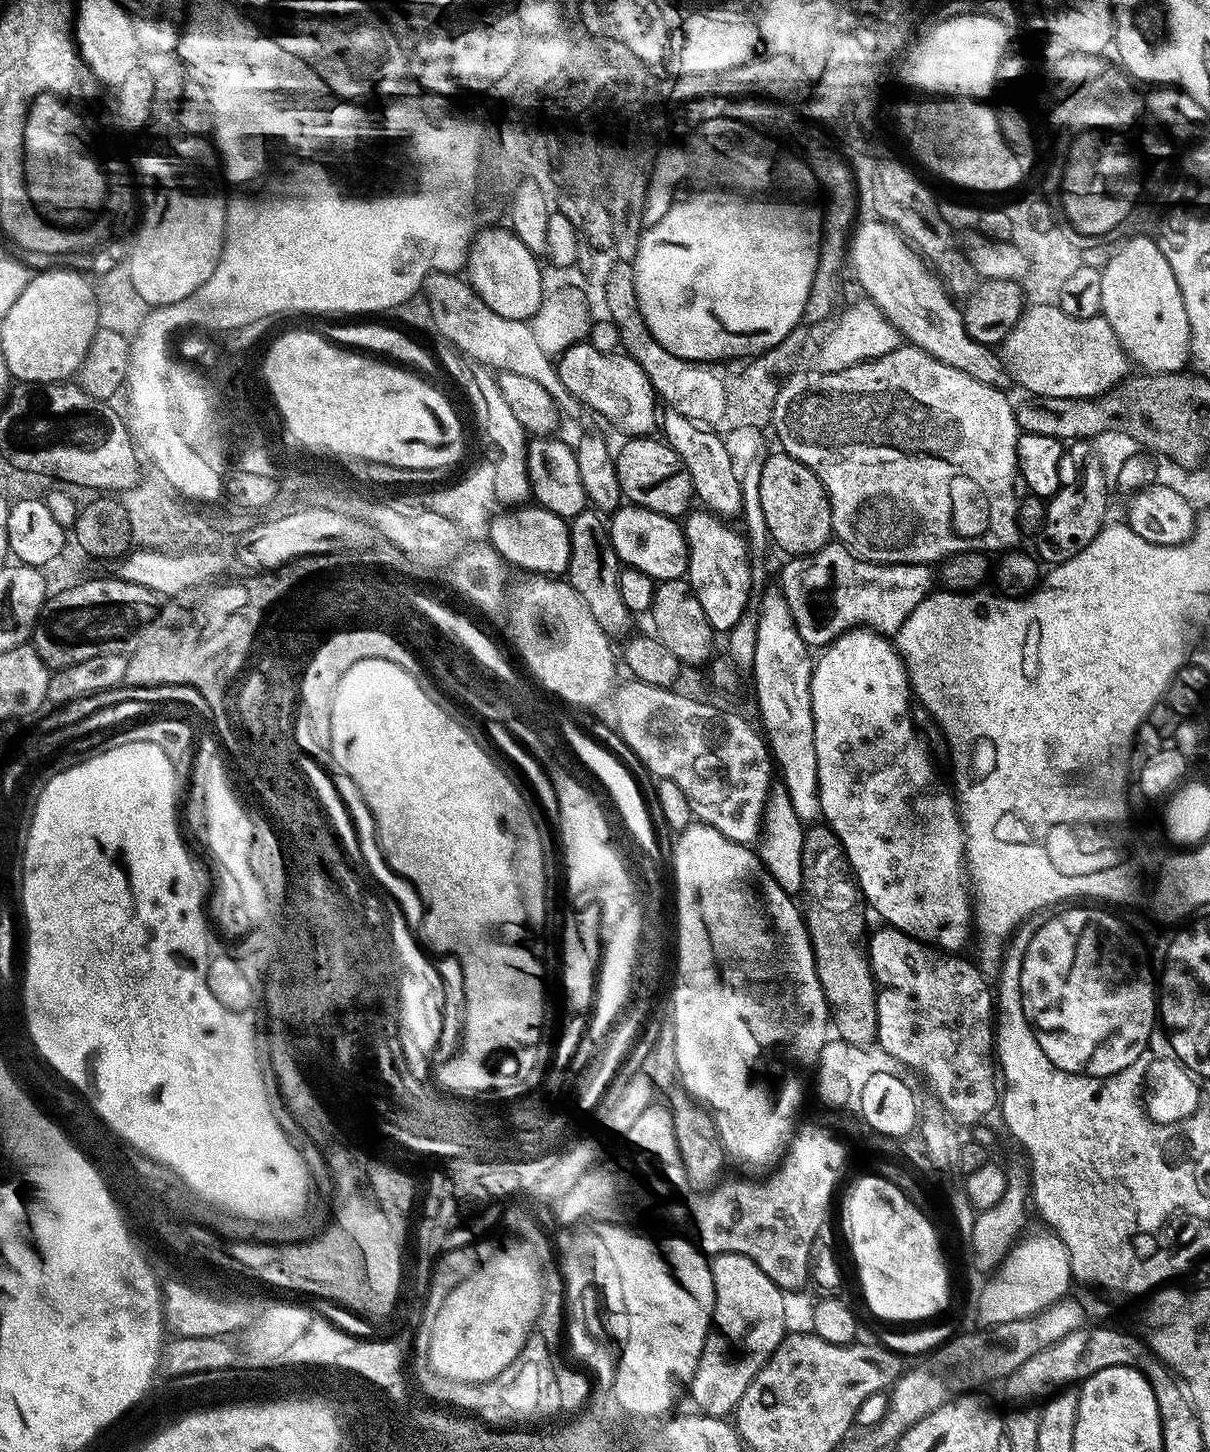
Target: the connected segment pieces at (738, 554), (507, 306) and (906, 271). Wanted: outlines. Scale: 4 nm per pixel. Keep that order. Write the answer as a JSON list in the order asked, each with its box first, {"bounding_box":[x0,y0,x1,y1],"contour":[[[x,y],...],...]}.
[{"bounding_box":[683,510,752,634],"contour":[[[692,510],[687,513],[683,521],[684,543],[688,550],[688,570],[686,579],[694,590],[694,598],[702,606],[706,618],[710,622],[713,633],[727,634],[739,620],[745,619],[744,611],[748,608],[748,595],[752,592],[752,564],[748,561],[750,545],[745,533],[739,527],[731,528],[727,519],[721,518],[715,512],[707,510]]]},{"bounding_box":[466,226,546,321],"contour":[[[493,226],[477,231],[468,249],[466,280],[482,302],[504,318],[531,321],[546,295],[540,277],[541,261],[512,232],[511,227]]]},{"bounding_box":[847,218,1012,391],"contour":[[[873,218],[873,220],[861,219],[855,225],[850,237],[847,259],[850,261],[850,272],[856,275],[860,288],[865,297],[882,310],[882,314],[895,328],[900,329],[901,337],[911,347],[921,348],[926,354],[946,362],[946,366],[954,366],[954,370],[962,370],[962,374],[970,374],[978,382],[983,382],[995,388],[1007,391],[1012,385],[1012,377],[1005,370],[1003,357],[996,353],[987,344],[977,344],[964,329],[964,313],[958,307],[957,301],[944,289],[940,277],[924,263],[924,257],[917,254],[911,243],[906,239],[899,228],[885,220]]]}]

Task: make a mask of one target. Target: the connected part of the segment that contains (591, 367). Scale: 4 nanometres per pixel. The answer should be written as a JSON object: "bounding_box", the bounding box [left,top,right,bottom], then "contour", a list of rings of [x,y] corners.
{"bounding_box":[555,342,658,438],"contour":[[[589,342],[572,344],[565,352],[559,353],[555,361],[557,376],[561,379],[569,397],[581,400],[584,404],[589,404],[598,415],[604,420],[609,420],[614,427],[628,438],[648,438],[652,431],[658,428],[658,412],[656,416],[656,404],[658,397],[655,388],[652,387],[650,378],[642,370],[639,362],[630,355],[619,354],[615,356],[612,352],[599,352],[594,345]]]}

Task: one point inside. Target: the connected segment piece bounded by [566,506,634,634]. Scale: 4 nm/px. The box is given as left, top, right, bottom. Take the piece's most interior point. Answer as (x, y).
(593, 571)

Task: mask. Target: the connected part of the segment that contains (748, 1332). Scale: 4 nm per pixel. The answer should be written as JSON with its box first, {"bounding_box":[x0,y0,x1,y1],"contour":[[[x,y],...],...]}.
{"bounding_box":[690,1254,785,1417],"contour":[[[718,1254],[711,1257],[712,1281],[714,1282],[714,1310],[712,1311],[712,1327],[709,1331],[696,1373],[692,1375],[690,1392],[695,1406],[706,1416],[727,1417],[735,1413],[742,1394],[746,1394],[746,1386],[764,1368],[764,1363],[778,1350],[784,1340],[784,1299],[785,1293],[773,1280],[766,1278],[762,1270],[746,1254]]]}

